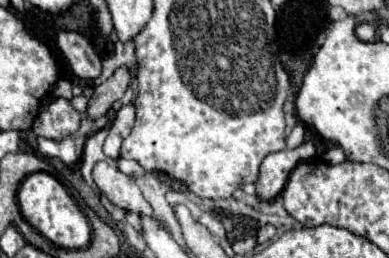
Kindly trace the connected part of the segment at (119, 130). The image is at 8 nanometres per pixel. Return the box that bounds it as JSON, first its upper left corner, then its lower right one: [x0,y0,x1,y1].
[104,104,134,158]

